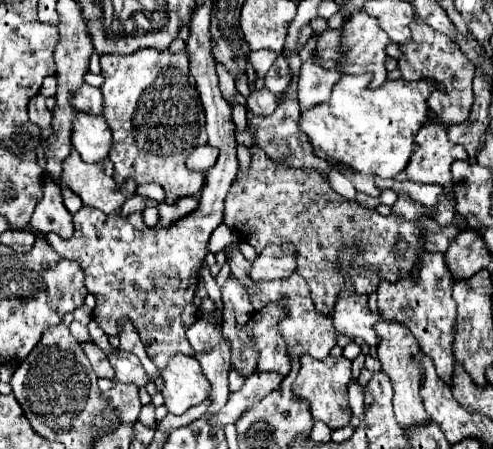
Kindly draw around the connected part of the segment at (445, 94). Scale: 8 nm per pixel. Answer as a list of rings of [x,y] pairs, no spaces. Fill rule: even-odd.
[[[416,19],[414,23],[410,23],[410,31],[412,31],[410,41],[404,41],[400,45],[400,51],[402,51],[398,59],[398,69],[402,73],[400,77],[404,81],[428,79],[436,83],[440,89],[434,89],[434,93],[430,95],[430,101],[428,101],[430,109],[448,127],[466,123],[474,103],[474,91],[472,91],[472,79],[476,71],[474,63],[462,53],[462,49],[454,41],[450,41],[450,37],[434,31],[424,21]]]

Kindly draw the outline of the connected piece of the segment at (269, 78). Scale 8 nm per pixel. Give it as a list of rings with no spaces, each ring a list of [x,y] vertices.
[[[280,55],[280,59],[270,67],[270,71],[266,73],[266,81],[264,81],[264,87],[270,89],[272,93],[282,93],[288,83],[290,83],[290,71],[288,71],[288,63],[286,59]]]

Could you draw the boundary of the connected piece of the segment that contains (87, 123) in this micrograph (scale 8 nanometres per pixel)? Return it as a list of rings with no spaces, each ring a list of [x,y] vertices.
[[[76,113],[72,121],[72,147],[80,153],[84,161],[102,161],[108,157],[112,133],[106,121],[98,115]]]

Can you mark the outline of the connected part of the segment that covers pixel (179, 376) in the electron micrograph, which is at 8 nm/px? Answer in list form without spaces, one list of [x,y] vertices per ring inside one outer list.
[[[174,355],[170,359],[170,365],[166,371],[162,371],[164,377],[164,399],[166,407],[172,415],[182,415],[194,405],[200,405],[208,399],[210,381],[202,373],[200,363],[194,357],[186,355]]]

